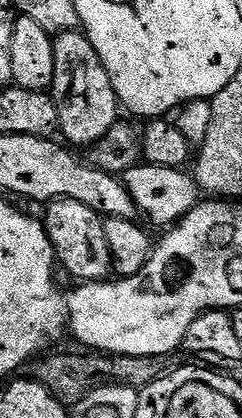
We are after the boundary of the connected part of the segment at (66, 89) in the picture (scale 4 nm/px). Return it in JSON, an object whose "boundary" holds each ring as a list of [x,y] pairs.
{"boundary":[[[82,30],[63,31],[60,35],[54,36],[54,40],[53,85],[49,94],[57,105],[59,131],[61,135],[68,139],[66,142],[72,148],[80,149],[79,147],[84,147],[84,149],[90,149],[94,147],[97,141],[101,141],[105,137],[105,133],[109,133],[109,129],[113,129],[115,123],[120,122],[121,104],[113,89],[113,81],[105,69],[105,65],[101,65],[101,57],[97,57],[97,49],[93,49],[93,45],[88,41]]]}

